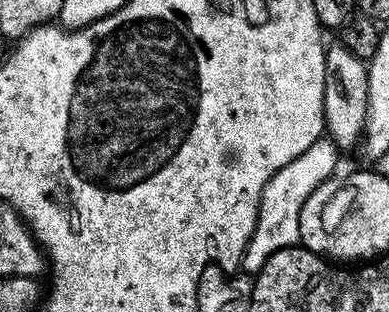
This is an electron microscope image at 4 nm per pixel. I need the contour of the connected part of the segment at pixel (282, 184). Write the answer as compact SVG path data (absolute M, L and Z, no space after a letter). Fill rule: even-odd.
M331 140L315 141L309 149L302 151L302 155L298 155L298 159L291 161L287 169L273 177L271 185L265 187L262 211L256 220L256 233L244 252L242 269L245 274L259 273L271 253L279 249L291 249L299 242L302 203L306 203L314 190L329 180L330 175L335 174L332 172L336 169L336 156L338 150Z

